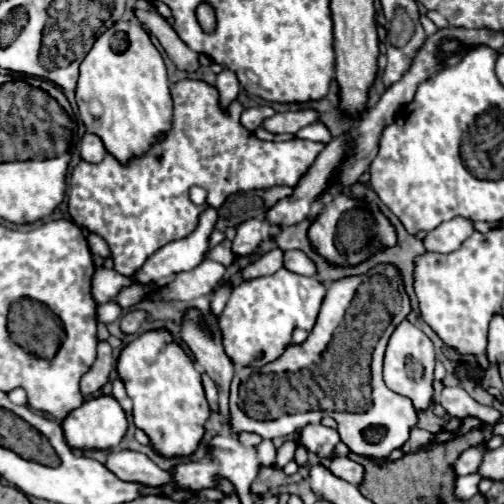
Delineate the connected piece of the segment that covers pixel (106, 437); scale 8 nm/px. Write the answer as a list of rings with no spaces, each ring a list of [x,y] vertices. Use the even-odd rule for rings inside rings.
[[[97,396],[97,398],[91,398],[91,400],[85,400],[79,408],[71,410],[63,424],[63,436],[65,436],[65,442],[69,448],[73,450],[111,450],[115,448],[121,438],[125,436],[127,432],[127,418],[125,418],[125,412],[121,408],[121,404],[113,398],[113,396]]]

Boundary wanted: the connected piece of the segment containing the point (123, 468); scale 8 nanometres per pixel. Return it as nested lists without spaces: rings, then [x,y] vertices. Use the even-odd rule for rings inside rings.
[[[133,450],[109,452],[105,466],[115,472],[119,480],[127,480],[133,484],[151,484],[151,488],[167,488],[167,484],[171,482],[169,472],[161,470],[145,454]]]

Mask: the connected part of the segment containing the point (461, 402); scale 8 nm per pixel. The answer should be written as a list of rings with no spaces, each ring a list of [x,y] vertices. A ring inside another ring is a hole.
[[[445,388],[441,392],[441,406],[453,416],[453,418],[477,418],[481,422],[495,424],[501,420],[501,412],[495,408],[487,408],[479,402],[475,402],[463,388]]]

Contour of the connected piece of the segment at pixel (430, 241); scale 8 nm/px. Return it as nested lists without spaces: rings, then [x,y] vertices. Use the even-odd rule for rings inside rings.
[[[455,216],[455,220],[447,220],[439,224],[439,228],[433,228],[425,236],[425,250],[429,252],[453,252],[457,250],[467,236],[473,232],[473,222],[463,220],[463,216]]]

